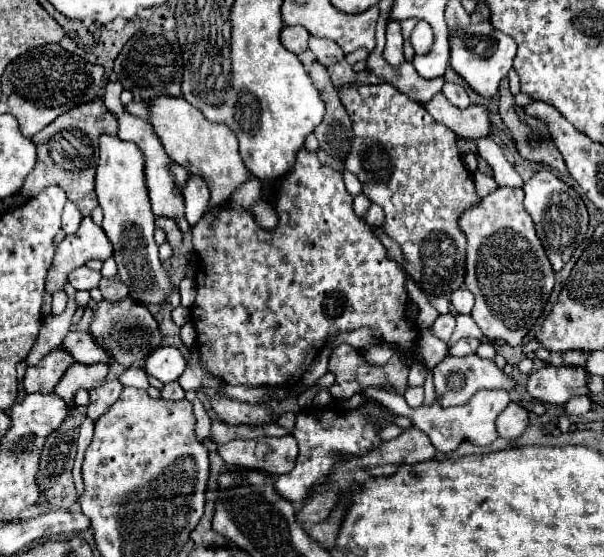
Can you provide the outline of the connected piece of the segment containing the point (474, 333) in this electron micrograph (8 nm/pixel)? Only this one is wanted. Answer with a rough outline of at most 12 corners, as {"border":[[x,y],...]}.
{"border":[[457,315],[456,327],[447,345],[474,337],[490,341],[470,315]]}

